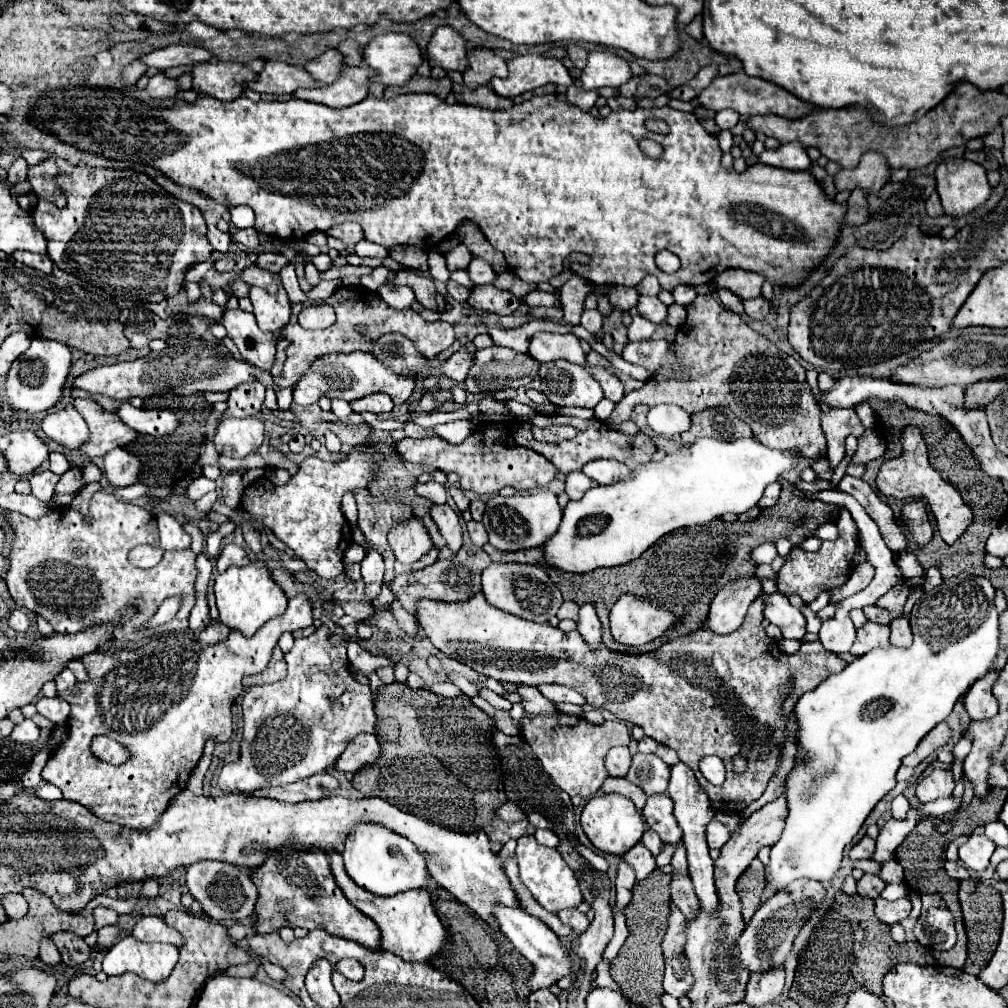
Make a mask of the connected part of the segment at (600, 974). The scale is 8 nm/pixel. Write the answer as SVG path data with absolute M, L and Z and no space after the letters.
M600 961L598 967L596 967L594 987L610 987L610 989L614 989L616 993L620 993L620 987L616 987L616 985L612 983L612 979L610 979L610 975L608 975L608 965L606 965L604 961Z

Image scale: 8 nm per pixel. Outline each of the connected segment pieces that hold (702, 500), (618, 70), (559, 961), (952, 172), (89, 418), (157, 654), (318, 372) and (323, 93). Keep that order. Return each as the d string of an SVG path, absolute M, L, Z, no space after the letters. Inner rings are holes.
M700 437L662 461L638 465L620 483L598 485L586 491L580 501L570 501L564 507L558 533L542 545L546 563L568 573L624 565L640 557L666 533L710 523L724 513L740 515L756 507L764 489L778 481L784 471L792 471L800 459L804 459L804 453L798 447L776 451L758 443L756 437L732 441ZM592 517L606 519L606 527L600 533L580 531Z
M592 51L588 53L588 63L580 75L584 89L600 87L620 87L632 77L630 67L624 59L610 51Z
M494 905L492 915L496 917L500 931L510 939L510 943L534 965L534 975L530 979L530 989L549 988L562 977L570 974L570 957L564 951L564 947L560 945L560 939L554 935L552 929L548 929L542 921L538 921L536 917L524 913L522 909L514 909L514 907L504 907L504 905Z
M966 159L940 163L936 167L936 187L948 217L966 217L992 195L984 167Z
M76 398L76 409L82 413L90 429L88 443L82 443L82 447L78 449L88 459L102 457L110 449L132 443L138 437L134 429L124 427L124 423L114 413L104 411L96 401L90 398Z
M296 595L290 599L284 615L264 623L254 637L244 637L240 631L230 631L226 643L200 647L194 633L164 633L156 635L142 647L136 649L108 649L84 655L80 661L88 669L90 681L78 683L76 693L60 693L70 705L72 713L68 717L68 733L60 747L50 755L46 767L42 769L42 779L56 785L64 799L78 801L106 821L126 825L132 829L146 829L156 823L166 811L172 797L186 787L186 781L202 757L204 743L210 737L216 741L226 741L232 735L232 713L230 707L242 693L242 679L266 669L272 649L284 631L296 631L312 625L312 607L306 595ZM96 735L112 735L118 743L128 747L130 757L122 765L100 763L92 751L90 743Z
M336 353L336 355L324 355L320 359L312 361L312 367L308 367L306 375L300 377L300 383L294 387L294 403L298 405L310 405L318 403L320 397L330 397L330 399L344 399L344 401L354 401L370 393L388 393L394 401L394 405L400 405L410 399L414 391L414 379L410 377L400 377L382 367L374 355L370 353Z
M342 67L334 83L312 89L298 89L296 93L292 93L292 97L320 103L326 107L348 107L360 103L368 95L372 75L374 73L370 67Z

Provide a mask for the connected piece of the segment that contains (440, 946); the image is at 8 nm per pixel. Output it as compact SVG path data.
M332 851L328 857L330 857L330 867L336 877L336 883L344 891L348 901L352 901L354 907L358 907L364 915L374 919L374 923L380 927L384 951L390 951L404 961L418 961L418 963L428 963L432 957L436 957L444 951L444 947L448 945L446 929L444 929L440 917L436 915L436 909L434 909L434 903L432 903L428 891L416 889L416 891L406 891L406 893L392 895L392 897L370 895L370 891L362 891L362 887L356 887L356 883L352 883L352 879L348 879L340 853Z

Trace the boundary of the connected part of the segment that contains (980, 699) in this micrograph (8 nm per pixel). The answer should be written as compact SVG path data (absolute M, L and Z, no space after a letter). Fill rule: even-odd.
M992 671L990 675L986 675L984 679L980 679L978 683L972 685L972 691L966 693L964 697L964 707L970 715L970 719L982 721L982 719L990 719L998 713L998 703L992 695L992 685L996 683L1000 671Z

